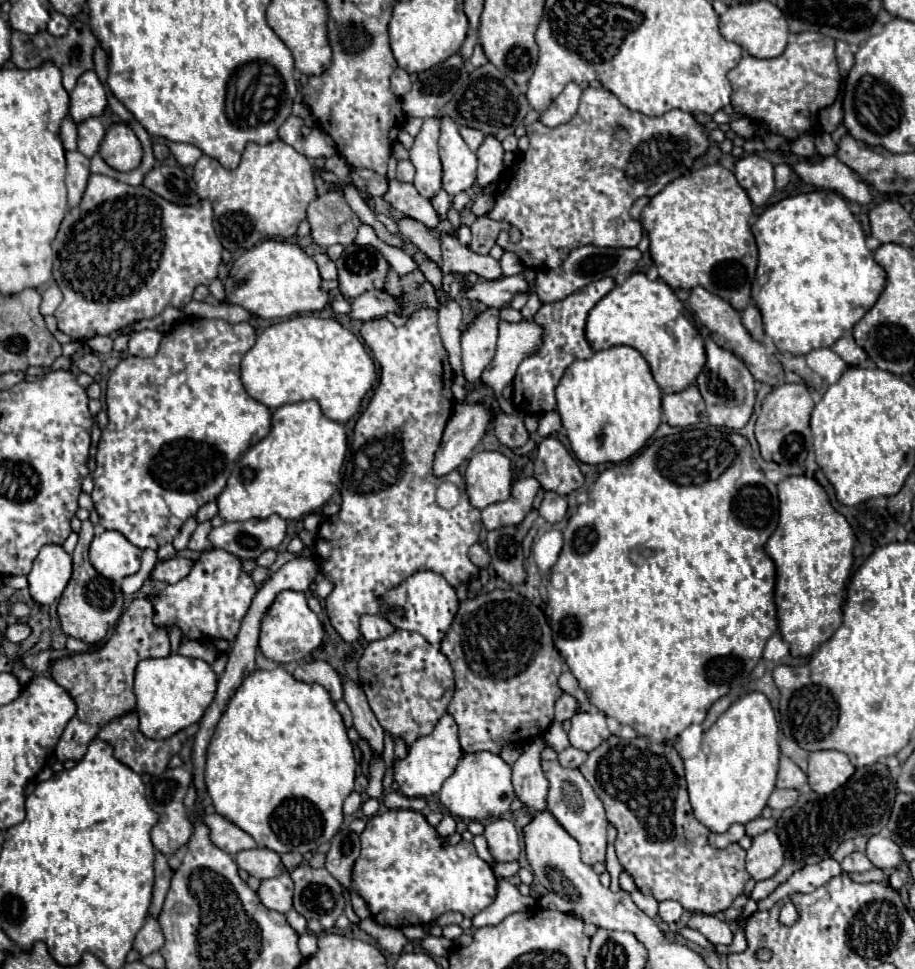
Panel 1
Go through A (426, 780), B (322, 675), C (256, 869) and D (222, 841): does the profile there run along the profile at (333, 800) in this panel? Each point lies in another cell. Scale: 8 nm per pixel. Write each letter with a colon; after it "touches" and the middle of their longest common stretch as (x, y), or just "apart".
A: apart
B: touches (315, 682)
C: touches (270, 849)
D: touches (238, 827)

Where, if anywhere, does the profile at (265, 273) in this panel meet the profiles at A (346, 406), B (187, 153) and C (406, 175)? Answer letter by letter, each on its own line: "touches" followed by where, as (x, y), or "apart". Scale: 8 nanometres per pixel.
A: touches (295, 315)
B: apart
C: apart

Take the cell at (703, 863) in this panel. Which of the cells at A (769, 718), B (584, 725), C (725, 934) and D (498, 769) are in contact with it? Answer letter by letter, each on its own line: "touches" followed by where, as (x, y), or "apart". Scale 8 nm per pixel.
A: touches (695, 815)
B: touches (599, 745)
C: touches (705, 913)
D: apart

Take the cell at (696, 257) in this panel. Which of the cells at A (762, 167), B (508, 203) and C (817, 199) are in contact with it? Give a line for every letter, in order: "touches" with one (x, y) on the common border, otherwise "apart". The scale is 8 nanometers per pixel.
A: touches (743, 188)
B: touches (668, 184)
C: touches (757, 260)

